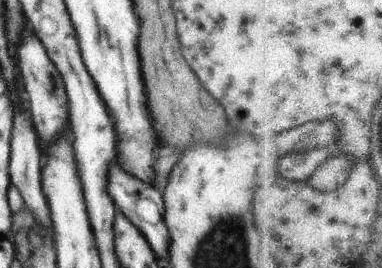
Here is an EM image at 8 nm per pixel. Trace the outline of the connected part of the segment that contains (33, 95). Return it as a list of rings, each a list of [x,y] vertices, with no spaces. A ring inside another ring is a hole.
[[[24,32],[20,42],[22,44],[18,46],[18,64],[20,64],[20,74],[22,74],[22,80],[24,80],[24,90],[28,94],[30,112],[32,112],[32,118],[34,118],[32,122],[34,122],[40,138],[44,138],[46,142],[52,142],[58,134],[62,134],[66,118],[68,118],[66,88],[64,88],[60,72],[56,70],[56,66],[48,58],[42,42],[32,32]]]

